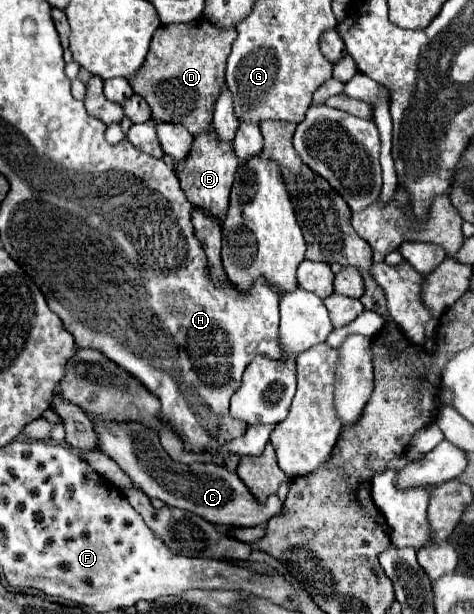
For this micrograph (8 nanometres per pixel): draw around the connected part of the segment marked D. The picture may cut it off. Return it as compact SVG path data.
M206 19L186 25L162 25L154 33L146 61L130 85L148 101L154 119L182 123L196 135L212 123L214 101L224 85L226 59L234 39L236 29L220 29Z

